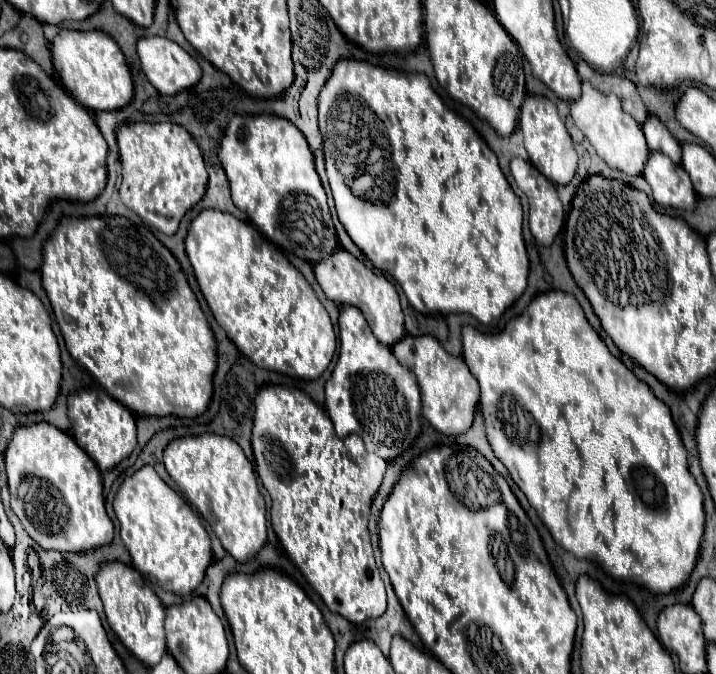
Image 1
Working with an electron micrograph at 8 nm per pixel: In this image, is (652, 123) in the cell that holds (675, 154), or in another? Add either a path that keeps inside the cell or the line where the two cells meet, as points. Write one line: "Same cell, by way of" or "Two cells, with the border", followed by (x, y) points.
Same cell, by way of (665, 140)

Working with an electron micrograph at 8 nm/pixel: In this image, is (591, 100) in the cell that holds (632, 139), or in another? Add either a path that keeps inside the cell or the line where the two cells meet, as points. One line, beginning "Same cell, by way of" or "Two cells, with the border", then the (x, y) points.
Same cell, by way of (620, 127)

